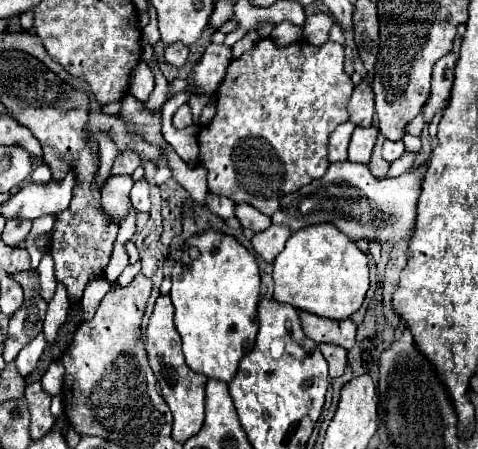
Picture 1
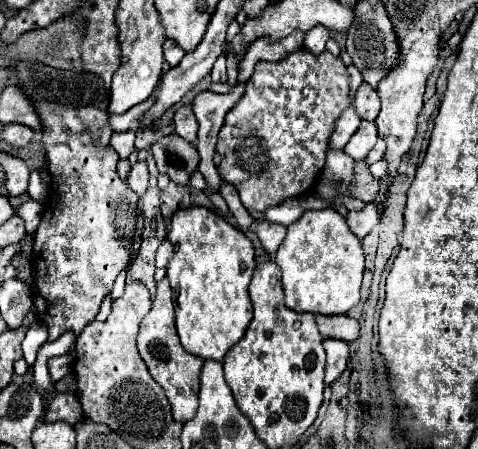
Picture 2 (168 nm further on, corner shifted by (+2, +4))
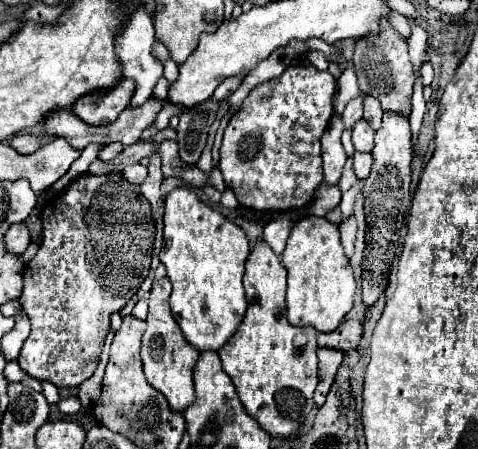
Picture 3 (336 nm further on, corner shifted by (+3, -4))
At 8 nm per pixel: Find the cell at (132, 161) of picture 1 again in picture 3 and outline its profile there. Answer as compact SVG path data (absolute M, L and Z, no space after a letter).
M107 144L107 146L103 146L103 148L99 150L99 158L101 158L103 162L109 162L109 160L113 160L121 150L123 150L123 144Z

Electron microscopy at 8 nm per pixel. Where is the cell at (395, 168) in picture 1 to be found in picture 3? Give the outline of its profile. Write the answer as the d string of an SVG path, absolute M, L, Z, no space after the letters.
M351 216L343 226L339 226L339 230L341 230L341 240L343 240L345 256L349 258L353 254L353 242L355 242L355 232L357 232L355 218Z

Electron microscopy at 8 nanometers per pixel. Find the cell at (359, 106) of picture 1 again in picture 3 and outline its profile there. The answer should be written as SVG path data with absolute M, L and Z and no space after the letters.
M365 96L365 116L363 118L371 124L373 130L379 130L381 116L383 116L383 110L381 110L379 100L375 100L373 96Z

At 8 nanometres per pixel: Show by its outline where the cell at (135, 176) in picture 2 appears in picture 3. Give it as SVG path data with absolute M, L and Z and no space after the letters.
M141 164L125 166L125 168L123 168L123 176L125 176L129 182L133 182L133 184L141 184L141 182L145 180L145 176L147 176L147 168L141 166Z

